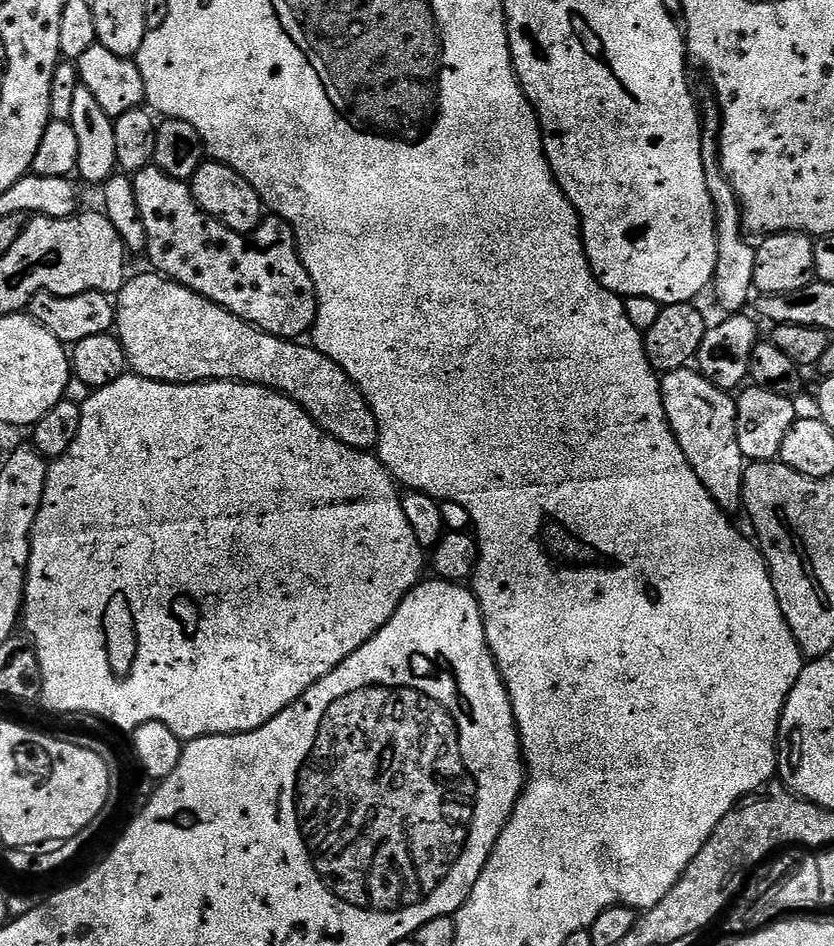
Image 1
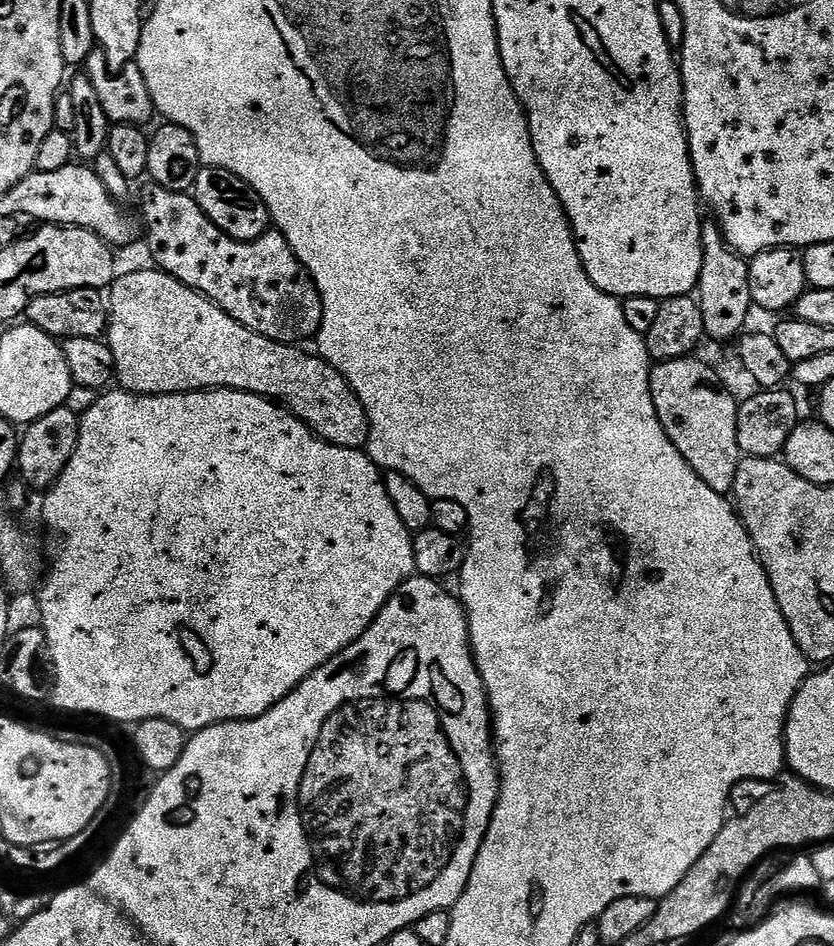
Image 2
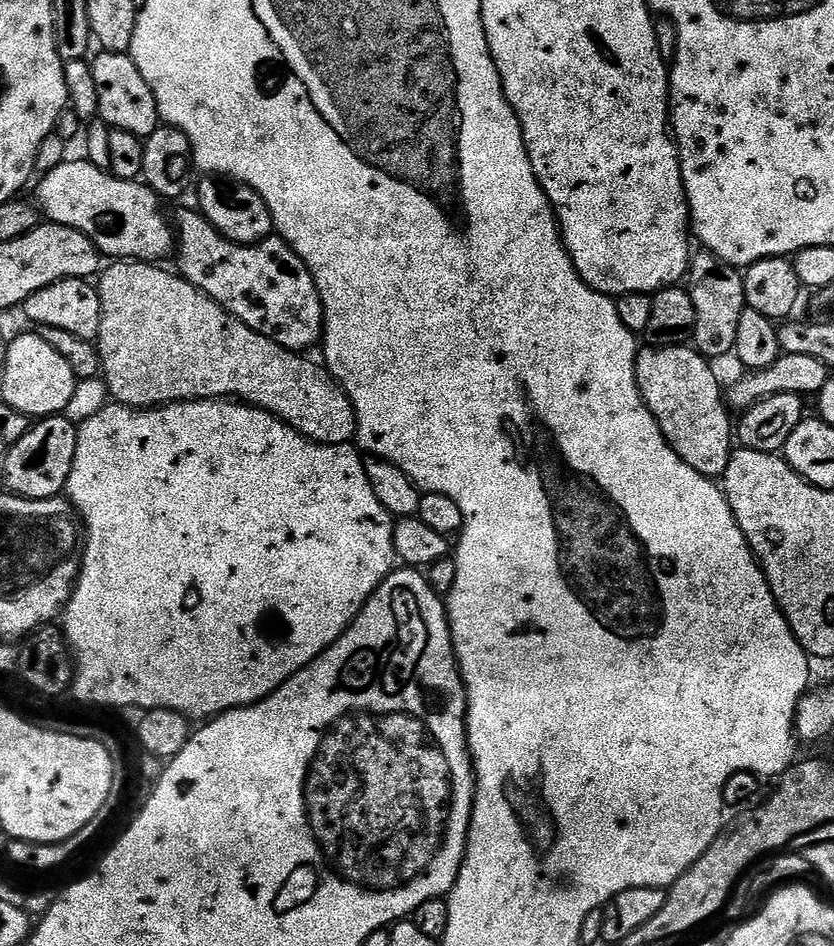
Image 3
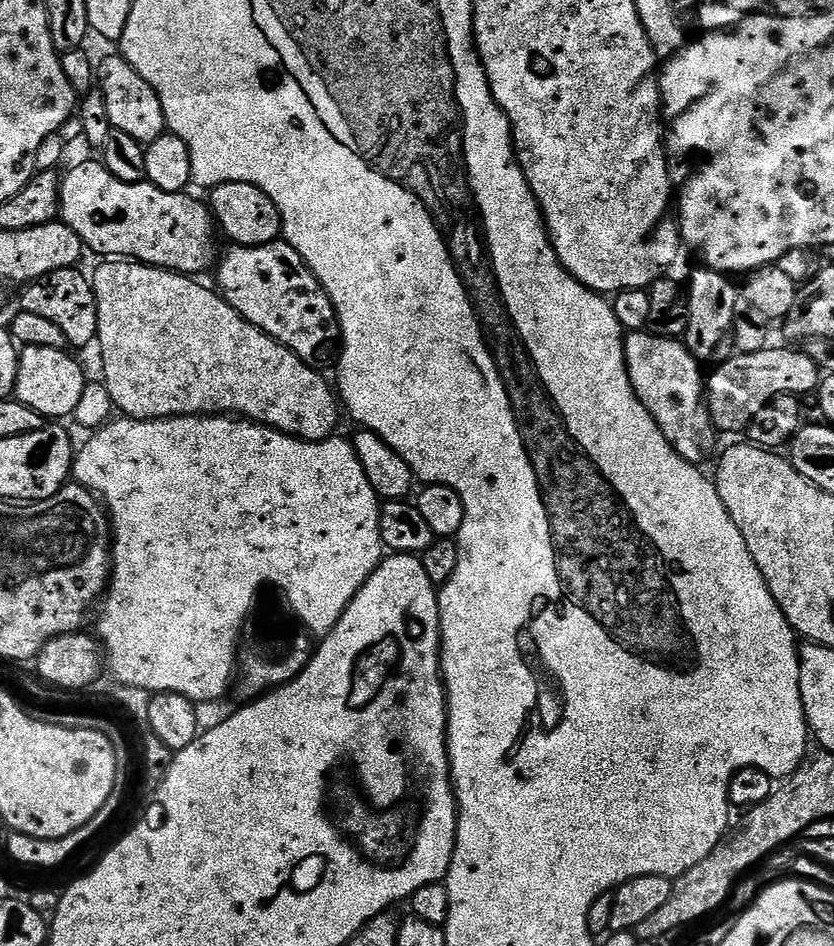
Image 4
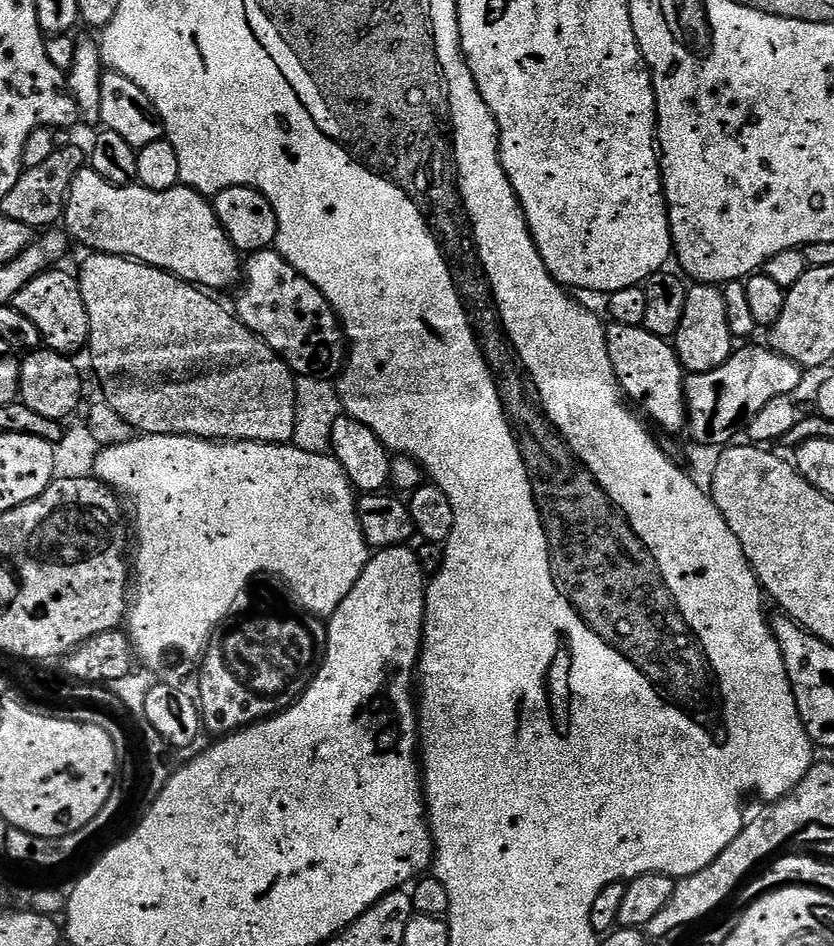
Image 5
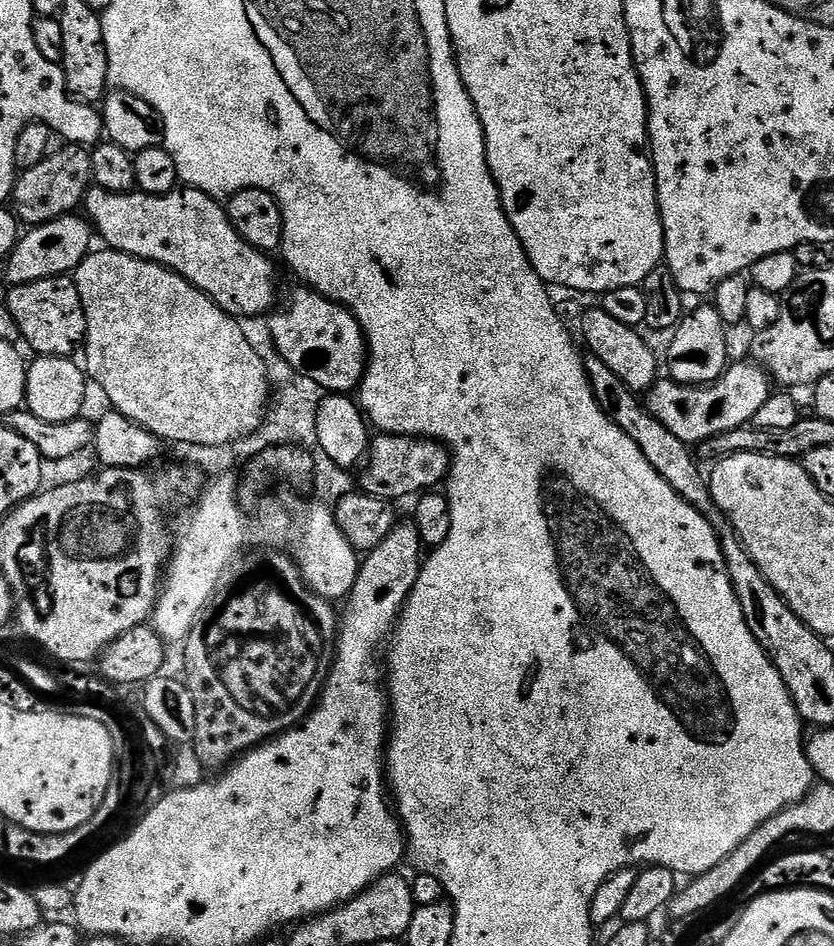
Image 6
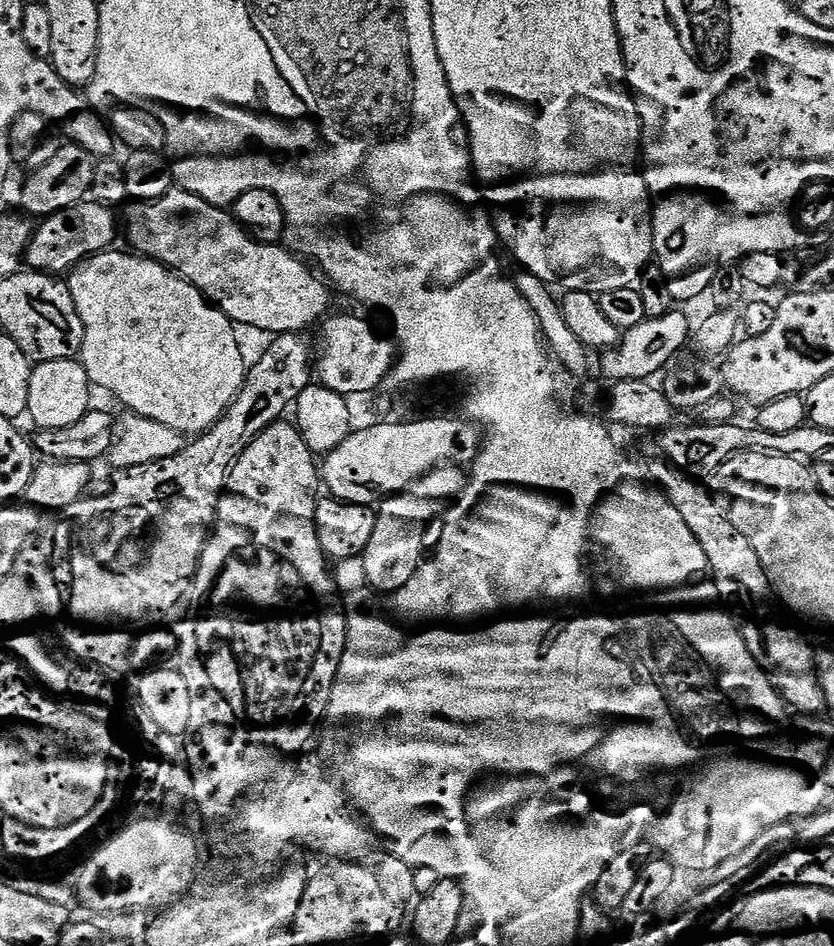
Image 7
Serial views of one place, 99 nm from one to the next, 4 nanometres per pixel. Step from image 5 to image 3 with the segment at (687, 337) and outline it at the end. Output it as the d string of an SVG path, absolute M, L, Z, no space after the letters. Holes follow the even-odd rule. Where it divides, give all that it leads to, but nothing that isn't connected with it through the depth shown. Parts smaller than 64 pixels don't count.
M700 250L691 257L686 287L694 302L696 330L694 347L701 356L724 356L733 351L738 338L738 318L742 318L744 303L744 278L741 269L722 264L714 253Z

